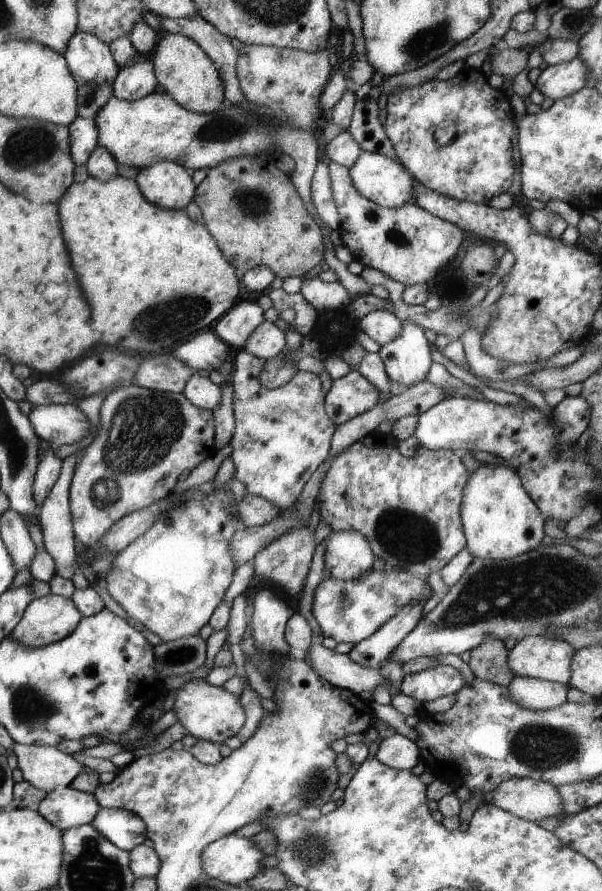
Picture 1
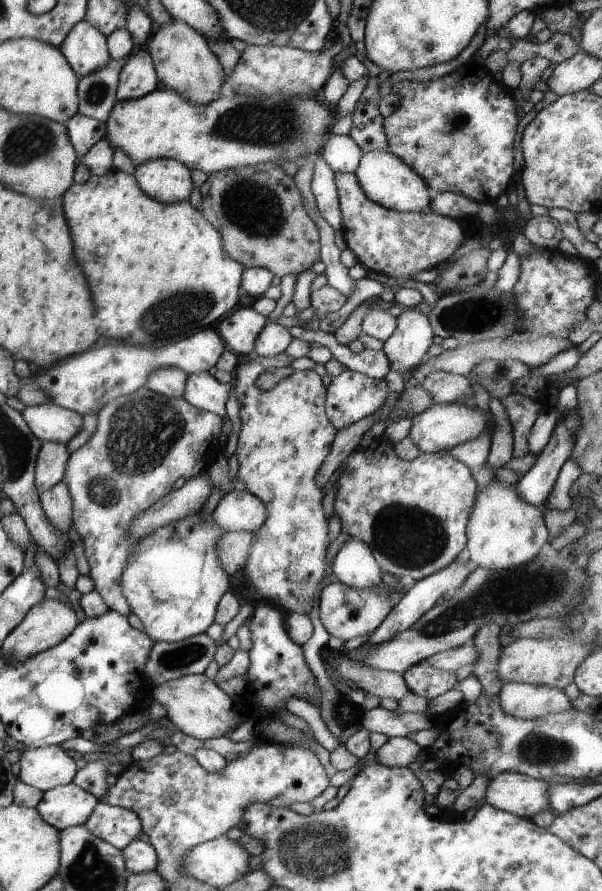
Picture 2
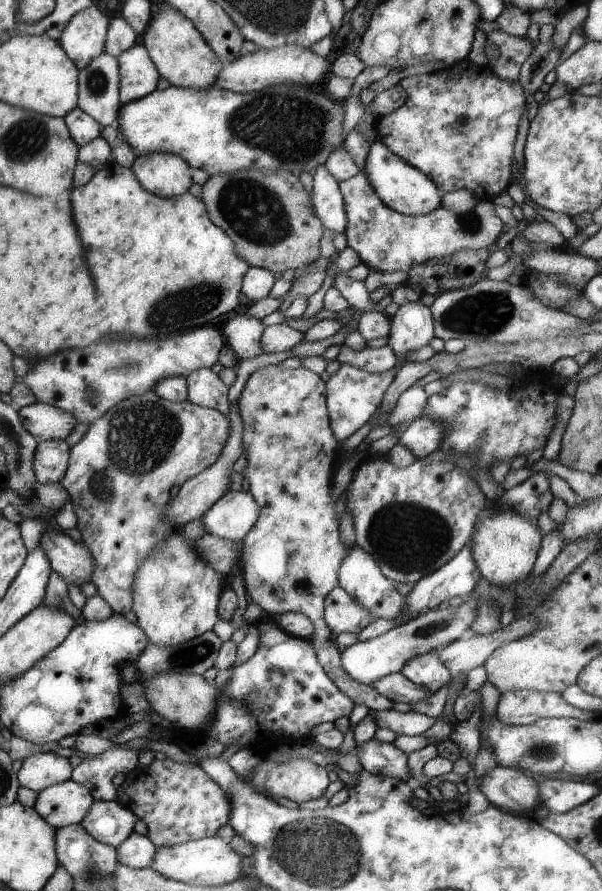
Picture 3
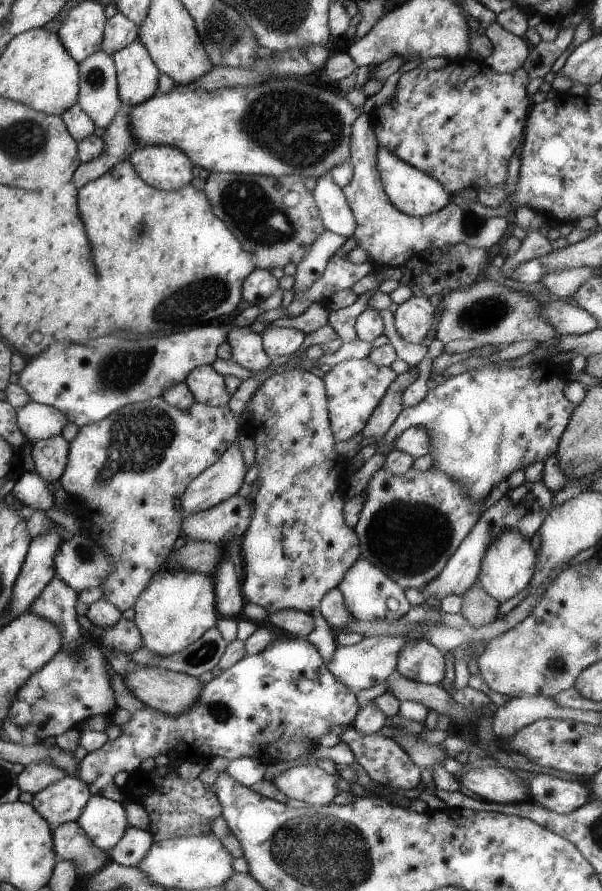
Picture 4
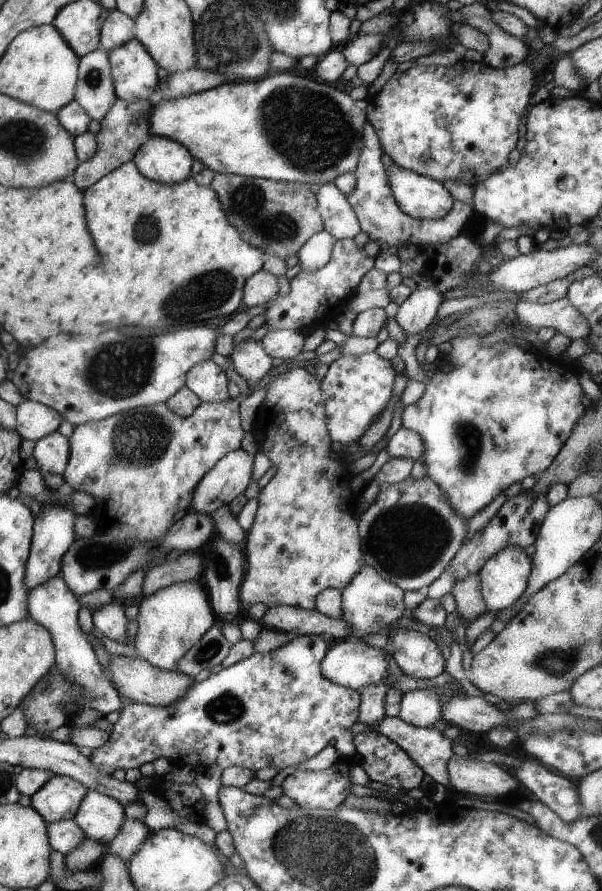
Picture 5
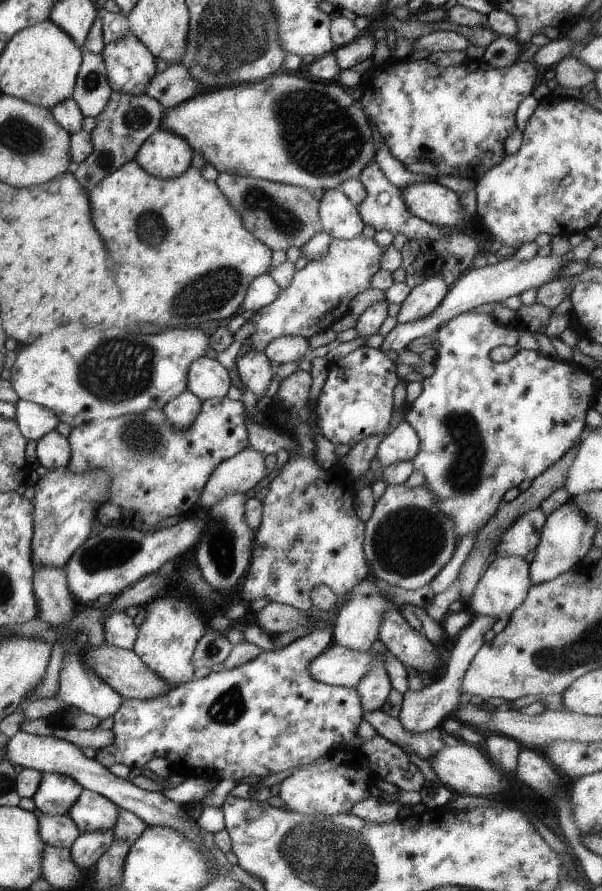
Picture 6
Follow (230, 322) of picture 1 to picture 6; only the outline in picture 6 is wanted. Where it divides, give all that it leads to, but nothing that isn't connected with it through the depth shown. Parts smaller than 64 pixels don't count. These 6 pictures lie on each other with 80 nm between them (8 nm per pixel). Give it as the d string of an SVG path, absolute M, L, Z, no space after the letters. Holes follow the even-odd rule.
M249 349L236 360L238 378L258 399L265 396L265 389L274 375L273 368L269 366L269 359L264 351Z

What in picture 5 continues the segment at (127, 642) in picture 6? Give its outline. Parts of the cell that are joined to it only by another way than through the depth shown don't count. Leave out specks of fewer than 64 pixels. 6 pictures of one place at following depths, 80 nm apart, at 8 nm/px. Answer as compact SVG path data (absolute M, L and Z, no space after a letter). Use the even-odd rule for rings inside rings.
M110 601L91 613L92 626L95 626L109 640L126 644L126 622L124 608L117 602Z

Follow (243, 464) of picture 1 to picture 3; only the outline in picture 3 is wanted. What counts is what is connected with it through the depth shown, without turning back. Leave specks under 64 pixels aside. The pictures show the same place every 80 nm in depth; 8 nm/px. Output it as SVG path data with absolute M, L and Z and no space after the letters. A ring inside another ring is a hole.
M279 364L266 365L253 371L247 378L245 384L243 384L240 392L240 398L237 401L238 413L242 420L242 435L241 444L243 446L243 452L245 455L245 468L243 468L242 477L249 481L248 491L252 495L254 502L259 508L257 521L254 526L247 532L247 535L242 539L242 550L240 552L241 572L243 576L243 583L245 583L245 593L247 602L252 601L257 604L265 614L275 617L282 613L300 613L305 614L313 626L313 633L310 638L307 639L311 644L313 651L315 652L318 665L321 666L323 672L327 675L327 678L333 682L353 704L363 704L369 711L380 711L392 708L392 702L383 698L378 692L375 692L373 688L362 685L360 682L349 678L348 674L344 673L344 670L340 665L340 652L341 648L338 648L334 642L335 636L331 634L329 628L326 626L324 619L322 618L322 611L324 608L324 599L327 592L338 585L337 570L341 560L345 557L346 551L350 549L352 545L345 546L339 540L338 522L335 518L334 504L330 500L330 481L333 472L337 469L340 463L335 460L336 448L338 446L336 438L333 436L333 431L329 426L327 409L326 409L326 386L318 374L304 368L297 367L296 369L284 369Z

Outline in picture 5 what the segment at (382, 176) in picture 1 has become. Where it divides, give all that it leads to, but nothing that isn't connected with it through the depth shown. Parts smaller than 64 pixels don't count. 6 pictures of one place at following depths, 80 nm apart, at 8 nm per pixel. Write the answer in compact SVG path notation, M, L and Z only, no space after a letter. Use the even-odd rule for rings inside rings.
M385 153L381 160L399 210L411 218L436 219L451 208L454 198L442 182L397 166Z

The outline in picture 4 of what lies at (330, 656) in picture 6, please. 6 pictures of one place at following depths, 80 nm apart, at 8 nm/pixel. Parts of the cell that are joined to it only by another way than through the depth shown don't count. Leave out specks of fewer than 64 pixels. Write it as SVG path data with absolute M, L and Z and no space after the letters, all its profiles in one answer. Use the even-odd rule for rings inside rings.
M442 621L420 622L415 630L405 635L389 634L389 635L372 635L363 637L360 642L351 646L338 645L326 667L327 672L331 673L341 684L346 687L353 687L357 690L368 688L373 684L379 684L386 680L396 670L396 656L398 652L405 646L405 643L411 638L423 638L422 633L426 627L447 627Z

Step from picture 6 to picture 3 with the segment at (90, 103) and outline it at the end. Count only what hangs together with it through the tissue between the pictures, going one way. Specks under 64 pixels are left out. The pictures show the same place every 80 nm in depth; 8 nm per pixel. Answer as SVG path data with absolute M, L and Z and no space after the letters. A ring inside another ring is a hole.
M103 52L87 64L86 68L78 70L77 107L103 127L113 125L121 104L118 98L118 63L115 57Z

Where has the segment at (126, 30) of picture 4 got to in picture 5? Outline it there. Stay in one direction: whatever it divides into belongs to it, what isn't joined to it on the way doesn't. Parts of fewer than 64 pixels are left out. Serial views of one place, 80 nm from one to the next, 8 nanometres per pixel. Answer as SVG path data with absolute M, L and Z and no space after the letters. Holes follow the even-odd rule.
M113 9L101 23L99 48L108 53L111 49L125 44L133 37L134 20L121 14L117 9Z

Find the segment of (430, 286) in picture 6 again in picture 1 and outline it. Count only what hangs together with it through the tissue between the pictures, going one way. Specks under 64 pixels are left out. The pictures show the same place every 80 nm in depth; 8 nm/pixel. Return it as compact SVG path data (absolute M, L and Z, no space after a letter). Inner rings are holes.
M403 321L397 338L380 346L378 355L390 382L395 382L402 393L424 380L431 359L423 329L415 322Z

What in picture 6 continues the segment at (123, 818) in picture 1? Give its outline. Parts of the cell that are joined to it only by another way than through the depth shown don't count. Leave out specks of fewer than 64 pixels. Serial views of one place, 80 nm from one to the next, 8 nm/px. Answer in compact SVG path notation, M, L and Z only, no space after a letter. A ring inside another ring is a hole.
M83 789L66 815L80 833L92 833L113 828L117 809L108 798Z

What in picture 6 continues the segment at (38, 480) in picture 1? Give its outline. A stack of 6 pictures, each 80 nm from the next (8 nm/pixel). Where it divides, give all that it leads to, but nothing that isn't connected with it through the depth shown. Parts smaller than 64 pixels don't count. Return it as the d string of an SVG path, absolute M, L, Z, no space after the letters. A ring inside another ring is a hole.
M53 429L37 440L35 454L39 464L52 471L67 466L70 446L68 440Z

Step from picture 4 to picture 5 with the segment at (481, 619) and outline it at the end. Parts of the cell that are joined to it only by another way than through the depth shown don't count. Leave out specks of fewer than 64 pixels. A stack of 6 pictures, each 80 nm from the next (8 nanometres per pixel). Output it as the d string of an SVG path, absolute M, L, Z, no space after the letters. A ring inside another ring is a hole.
M474 571L465 579L455 582L450 590L456 602L456 612L467 624L486 612L479 587L478 571Z

